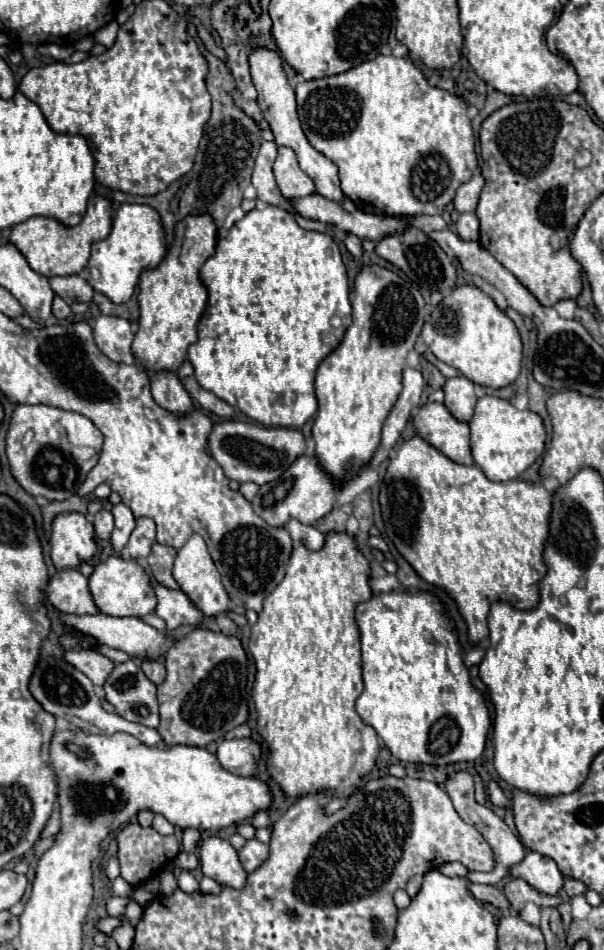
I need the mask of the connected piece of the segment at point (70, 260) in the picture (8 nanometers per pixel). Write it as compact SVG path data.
M92 196L88 200L88 210L82 222L74 228L66 228L56 220L48 218L30 218L16 224L8 236L8 242L18 248L18 252L26 258L28 266L46 278L54 276L72 276L80 274L90 258L90 246L96 240L104 240L112 228L112 206L110 200Z

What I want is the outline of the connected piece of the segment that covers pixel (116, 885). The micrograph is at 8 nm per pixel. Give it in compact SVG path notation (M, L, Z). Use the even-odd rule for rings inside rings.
M116 878L114 882L112 882L112 894L114 896L130 896L134 892L134 886L132 884L128 884L124 878Z

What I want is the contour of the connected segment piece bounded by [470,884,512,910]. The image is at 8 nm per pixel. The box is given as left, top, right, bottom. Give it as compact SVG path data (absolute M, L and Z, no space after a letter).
M470 884L470 892L476 900L480 902L488 902L500 910L510 910L512 904L508 902L508 898L504 896L502 890L498 890L496 886L484 886L484 884Z

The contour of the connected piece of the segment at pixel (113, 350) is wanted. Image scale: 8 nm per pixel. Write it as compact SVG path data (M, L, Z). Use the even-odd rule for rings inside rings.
M98 316L94 320L94 340L98 348L114 362L134 364L136 358L130 350L132 330L128 320L120 320L116 316Z

